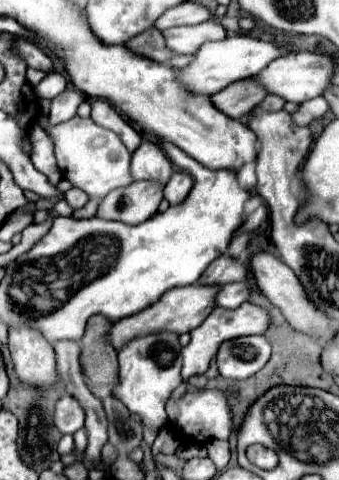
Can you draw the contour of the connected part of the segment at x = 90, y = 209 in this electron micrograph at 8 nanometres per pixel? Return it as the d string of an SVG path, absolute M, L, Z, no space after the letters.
M91 199L85 207L81 207L81 209L77 209L77 211L73 211L73 217L75 219L83 219L83 217L93 217L95 213L97 213L97 205L99 205L99 201L97 199Z

